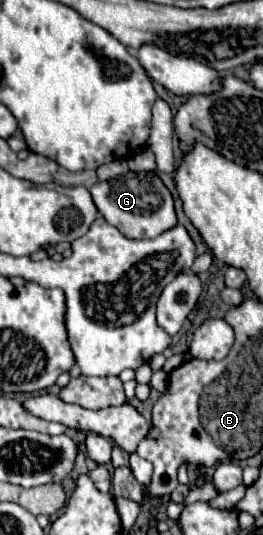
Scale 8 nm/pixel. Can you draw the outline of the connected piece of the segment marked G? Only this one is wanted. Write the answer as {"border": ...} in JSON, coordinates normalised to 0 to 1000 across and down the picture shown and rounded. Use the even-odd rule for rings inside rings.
{"border":[[[490,321],[430,336],[369,340],[338,359],[392,407],[422,422],[445,422],[445,430],[460,430],[460,437],[475,437],[483,445],[506,449],[589,445],[673,419],[650,359],[627,351],[627,344],[597,333],[589,321],[536,321],[536,325]]]}

